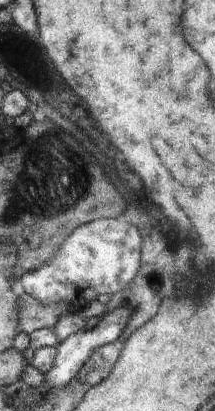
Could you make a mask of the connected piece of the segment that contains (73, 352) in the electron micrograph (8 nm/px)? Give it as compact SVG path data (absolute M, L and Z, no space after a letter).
M123 303L120 307L108 312L102 317L98 324L91 328L85 328L84 330L77 331L72 335L69 335L64 341L61 341L57 348L56 361L54 362L53 369L45 374L45 381L48 385L54 385L54 387L64 387L70 383L70 380L80 371L82 365L86 363L86 360L104 344L112 342L118 342L123 329L129 322L131 316L131 309L127 306L128 303Z

